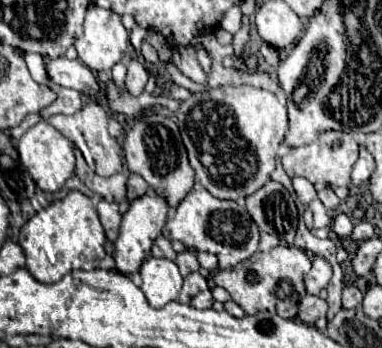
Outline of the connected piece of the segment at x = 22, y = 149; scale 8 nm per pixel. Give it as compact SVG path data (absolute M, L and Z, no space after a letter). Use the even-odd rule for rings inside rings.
M37 123L35 127L31 127L17 143L17 151L21 157L21 163L27 167L27 171L31 173L33 181L37 183L39 189L55 193L63 187L63 183L73 175L75 171L75 153L71 143L49 123Z

